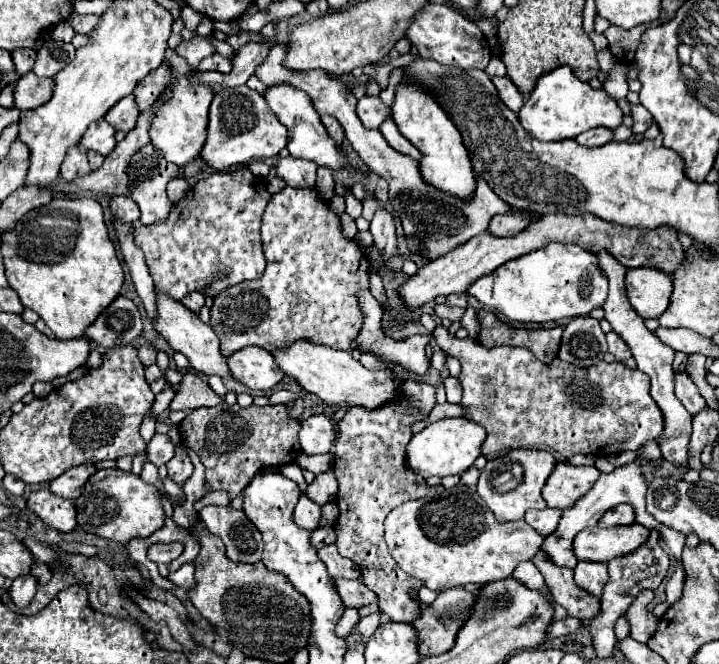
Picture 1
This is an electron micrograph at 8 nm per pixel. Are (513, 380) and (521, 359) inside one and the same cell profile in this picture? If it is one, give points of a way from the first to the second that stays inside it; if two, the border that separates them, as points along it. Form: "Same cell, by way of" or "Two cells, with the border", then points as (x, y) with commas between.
Same cell, by way of (509, 369)

